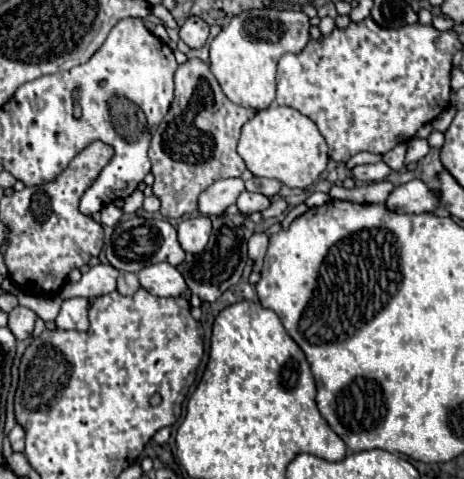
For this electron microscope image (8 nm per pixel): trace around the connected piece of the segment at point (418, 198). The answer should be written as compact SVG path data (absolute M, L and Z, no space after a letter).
M410 180L402 186L396 186L388 194L384 204L388 210L394 210L398 214L406 214L406 212L422 214L422 212L432 212L438 206L438 196L424 182Z

